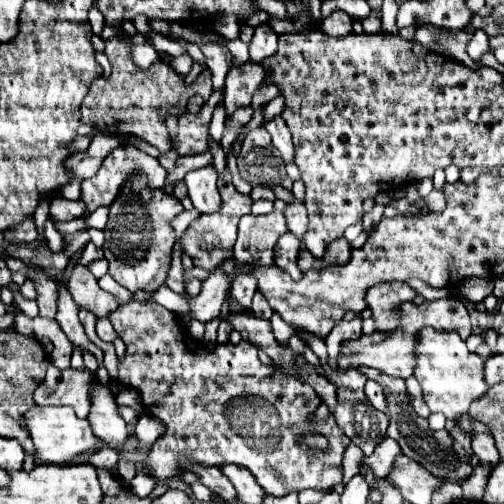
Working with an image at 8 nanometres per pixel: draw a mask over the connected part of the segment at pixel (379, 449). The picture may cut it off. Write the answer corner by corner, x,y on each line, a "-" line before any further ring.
384,438
384,440
376,446
374,454
368,456
368,458
364,458
362,464
364,464
364,468
372,470
374,478
384,478
384,474
390,472
392,462
394,462
394,458
396,458
398,454
402,454
398,442
392,440
392,438

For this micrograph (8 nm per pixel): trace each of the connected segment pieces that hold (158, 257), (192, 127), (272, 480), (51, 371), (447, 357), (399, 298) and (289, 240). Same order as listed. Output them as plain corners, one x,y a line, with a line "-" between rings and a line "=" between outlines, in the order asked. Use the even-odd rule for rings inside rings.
136,178
126,186
134,188
134,192
128,198
124,198
120,192
124,206
118,204
118,198
110,206
110,220
106,226
106,242
102,246
104,258
108,260
108,274
112,274
112,278
118,284
122,284
124,288
128,288
130,292
138,292
138,290
156,292
166,280
166,274
170,270
170,260
172,260
170,258
172,246
176,244
170,222
184,208
174,196
168,196
162,190
150,190
148,186
144,186
144,182
140,182
-
132,202
136,206
142,204
142,208
130,208
=
214,90
210,100
202,106
198,114
184,112
178,116
178,134
170,138
170,144
178,156
192,156
208,150
208,124
216,104
222,100
222,92
=
130,302
126,306
120,306
116,312
108,316
116,334
126,344
126,354
118,362
118,380
124,386
134,388
146,412
160,422
164,422
166,432
154,442
152,450
148,452
148,464
146,470
158,478
166,480
182,472
178,464
178,456
186,456
192,462
204,464
204,466
222,466
224,462
240,464
252,472
256,482
264,488
268,496
286,496
290,492
300,492
306,488
328,492
336,484
342,482
344,470
342,470
342,454
346,446
350,444
350,438
344,436
344,432
334,424
334,418
314,422
314,412
320,406
320,396
310,388
308,384
298,382
294,376
286,376
278,368
266,366
258,360
256,347
252,346
218,346
218,354
190,354
194,344
190,344
188,338
184,338
182,332
178,332
178,326
172,324
172,312
162,308
157,303
-
266,416
266,426
278,422
280,438
262,440
262,422
258,418
-
306,432
322,434
328,438
328,450
316,450
308,448
302,438
=
50,364
44,382
34,390
34,402
38,406
72,406
78,418
86,418
90,410
90,382
92,376
88,372
58,370
=
422,328
416,332
416,366
414,376
422,388
422,398
430,412
442,412
448,420
456,420
468,412
470,404
486,394
484,362
478,354
468,352
466,342
456,332
436,332
=
384,282
372,286
366,294
366,302
374,316
376,330
384,332
396,328
398,320
394,314
394,306
406,300
414,300
414,296
416,292
406,282
=
284,234
278,242
276,242
276,250
274,250
274,262
278,268
286,270
297,281
303,276
303,272
297,266
298,252
300,252
302,242
294,236
294,234

